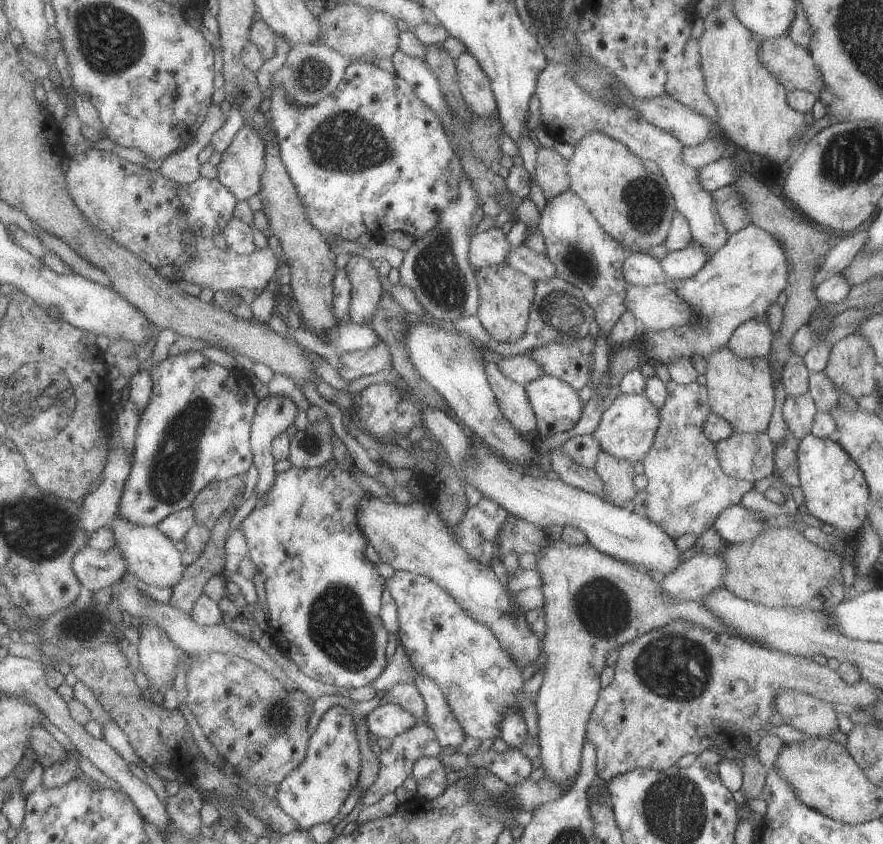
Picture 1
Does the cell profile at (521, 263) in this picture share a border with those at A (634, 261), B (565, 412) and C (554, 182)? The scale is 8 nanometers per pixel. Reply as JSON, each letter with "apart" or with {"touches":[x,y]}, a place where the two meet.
{"A":"apart","B":"apart","C":"apart"}

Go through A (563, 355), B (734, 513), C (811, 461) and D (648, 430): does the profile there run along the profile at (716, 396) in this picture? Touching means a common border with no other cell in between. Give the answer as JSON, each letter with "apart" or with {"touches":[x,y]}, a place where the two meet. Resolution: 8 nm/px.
{"A":"apart","B":"apart","C":"apart","D":"apart"}

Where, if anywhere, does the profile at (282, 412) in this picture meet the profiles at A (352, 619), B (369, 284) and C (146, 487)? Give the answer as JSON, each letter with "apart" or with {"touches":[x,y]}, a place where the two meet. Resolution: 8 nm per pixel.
{"A":{"touches":[269,487]},"B":"apart","C":{"touches":[249,431]}}

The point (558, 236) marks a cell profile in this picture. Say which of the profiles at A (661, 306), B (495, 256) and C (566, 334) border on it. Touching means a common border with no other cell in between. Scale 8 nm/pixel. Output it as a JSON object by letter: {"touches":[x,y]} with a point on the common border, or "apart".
{"A":{"touches":[624,295]},"B":"apart","C":{"touches":[580,291]}}

